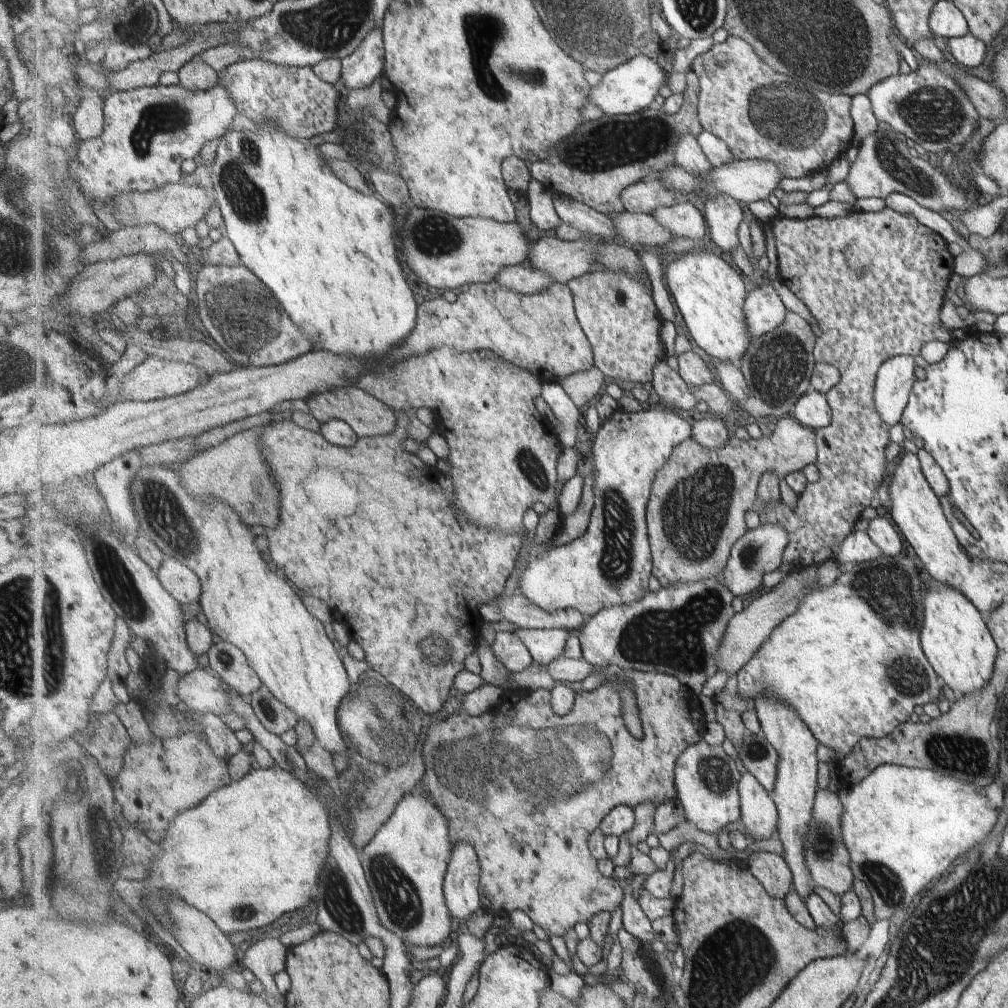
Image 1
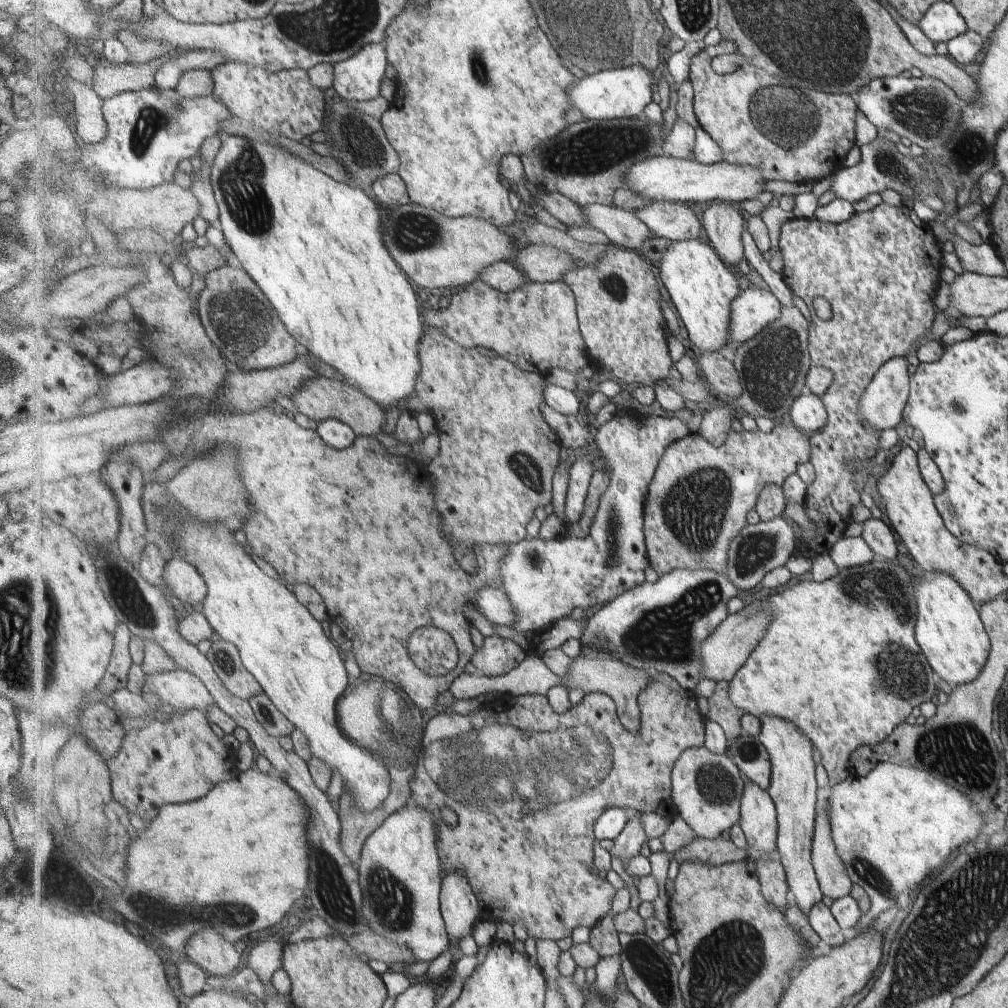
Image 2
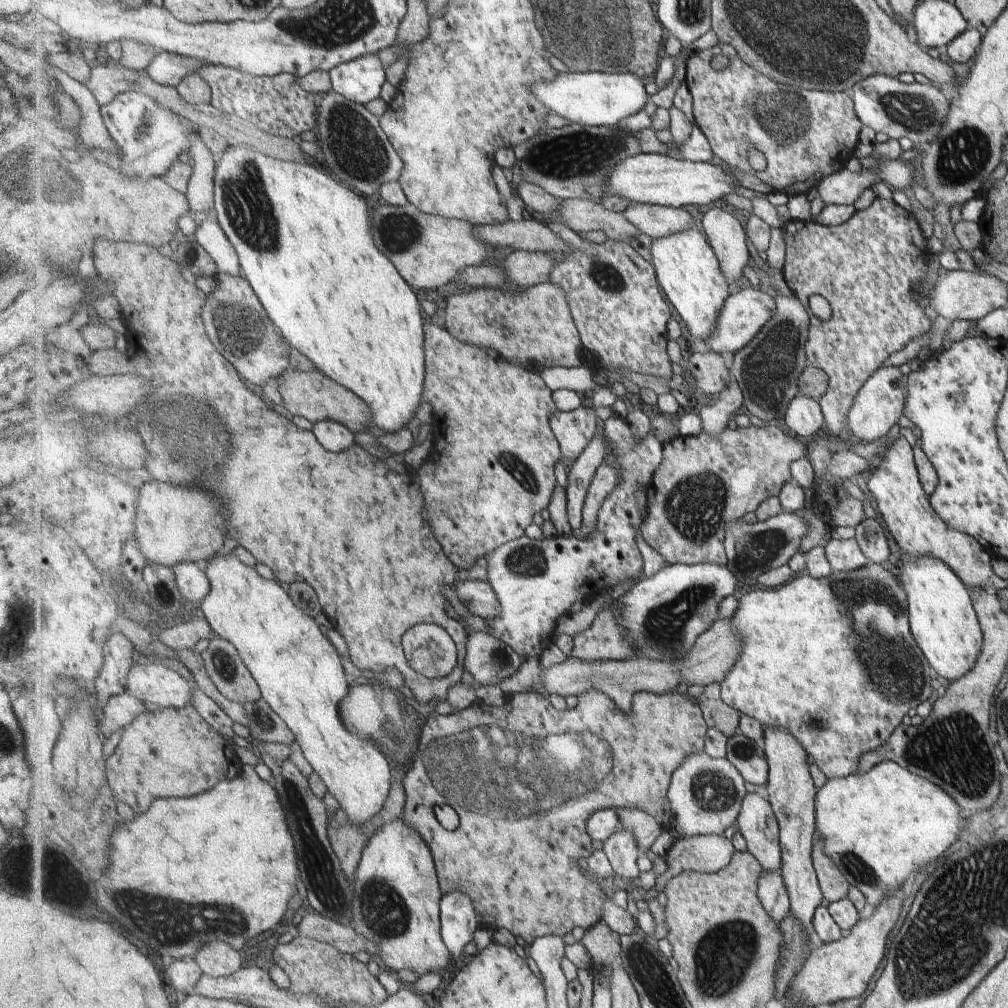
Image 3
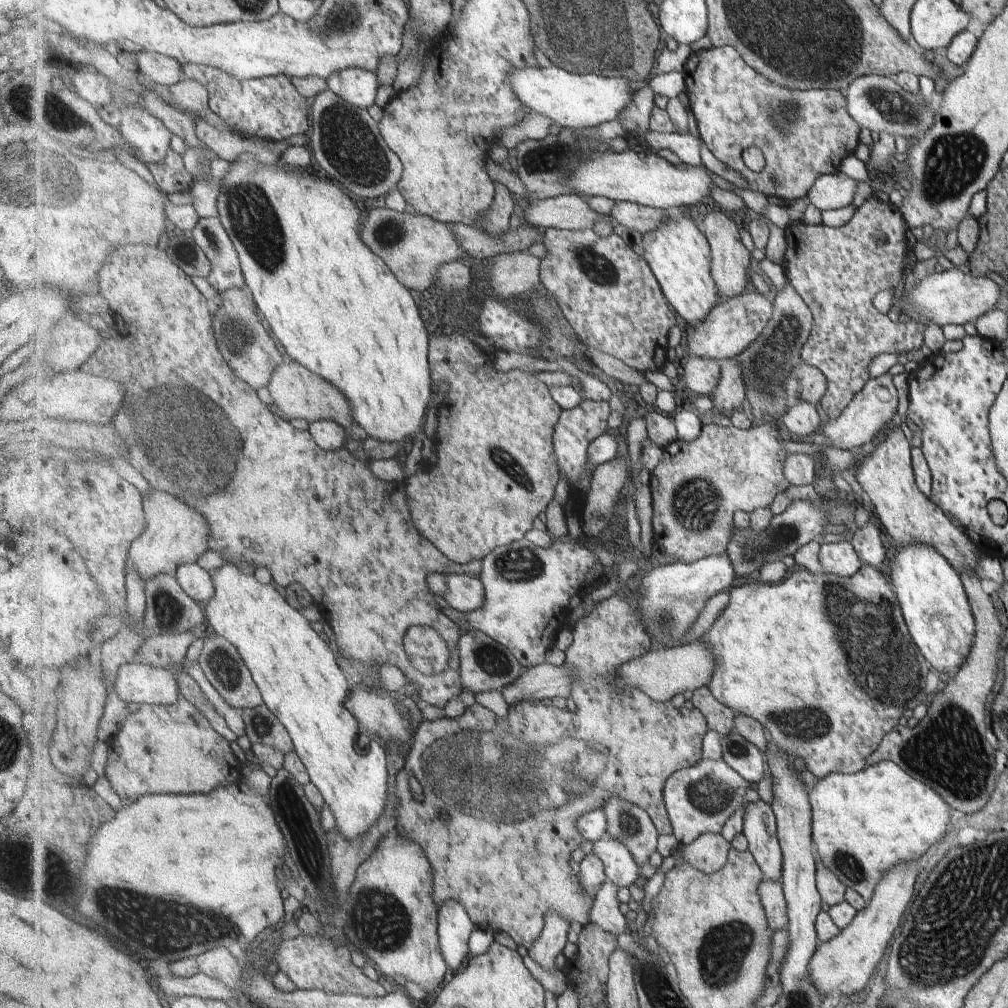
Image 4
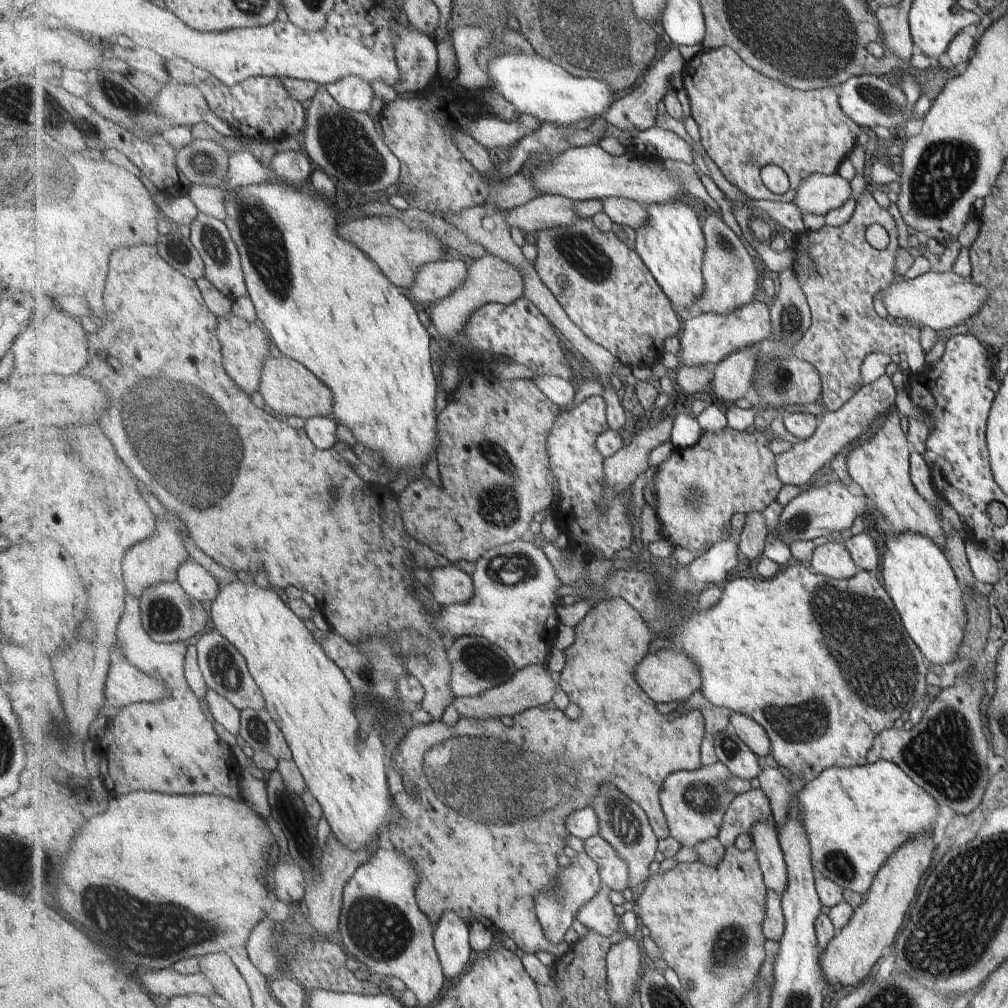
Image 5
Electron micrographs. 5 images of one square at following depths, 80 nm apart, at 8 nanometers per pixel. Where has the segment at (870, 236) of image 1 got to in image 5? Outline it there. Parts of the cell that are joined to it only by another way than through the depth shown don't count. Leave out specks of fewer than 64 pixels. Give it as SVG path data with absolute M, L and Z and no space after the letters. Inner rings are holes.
M865 190L856 203L856 208L849 221L840 227L824 225L818 231L802 230L794 235L794 254L797 251L804 251L812 257L812 262L816 263L816 269L813 274L805 271L795 270L799 282L806 294L808 305L812 310L812 325L804 334L803 340L800 340L794 346L794 354L799 359L813 363L820 372L823 392L821 403L824 404L827 412L837 412L841 410L849 400L855 396L855 393L866 382L862 373L864 360L871 353L885 353L889 356L893 354L906 354L906 362L911 373L923 372L923 352L919 346L919 328L915 324L902 322L901 324L889 324L887 320L877 316L877 310L873 306L873 298L891 284L893 278L893 268L895 268L895 250L897 250L897 232L893 218L885 207L875 200L871 191ZM871 224L880 224L888 234L888 244L884 249L877 250L867 242L865 232Z

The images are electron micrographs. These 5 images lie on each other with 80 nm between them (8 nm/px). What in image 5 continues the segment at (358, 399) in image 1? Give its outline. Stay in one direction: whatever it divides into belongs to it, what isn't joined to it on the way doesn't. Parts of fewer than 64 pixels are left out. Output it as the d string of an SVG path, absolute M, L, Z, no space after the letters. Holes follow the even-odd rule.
M269 357L262 374L259 390L266 404L279 414L298 416L303 420L311 417L329 417L335 420L334 392L316 374L295 359Z

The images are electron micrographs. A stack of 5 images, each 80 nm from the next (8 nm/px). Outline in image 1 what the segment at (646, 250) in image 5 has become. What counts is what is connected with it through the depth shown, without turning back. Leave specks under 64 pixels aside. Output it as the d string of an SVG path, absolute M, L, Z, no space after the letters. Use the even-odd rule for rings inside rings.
M702 248L701 251L687 252L683 257L671 262L665 271L668 289L672 293L682 318L685 320L690 336L696 344L712 358L726 363L741 365L744 354L749 350L754 336L750 333L748 320L745 314L745 299L748 292L741 274L733 265L710 251Z

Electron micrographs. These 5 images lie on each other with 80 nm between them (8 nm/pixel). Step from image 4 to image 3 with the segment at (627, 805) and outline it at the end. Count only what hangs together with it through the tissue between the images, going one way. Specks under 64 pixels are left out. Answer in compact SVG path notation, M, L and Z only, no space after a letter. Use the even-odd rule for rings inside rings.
M615 808L615 810L619 813L620 821L623 829L629 829L634 832L634 835L637 837L641 853L643 854L644 850L647 850L653 846L653 842L663 834L664 828L658 820L649 813L642 811L641 809L630 809L630 808Z

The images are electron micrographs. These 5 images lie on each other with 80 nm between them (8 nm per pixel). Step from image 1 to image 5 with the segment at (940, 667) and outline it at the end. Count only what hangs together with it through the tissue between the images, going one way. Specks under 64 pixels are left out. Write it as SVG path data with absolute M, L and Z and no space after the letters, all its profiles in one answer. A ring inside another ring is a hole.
M915 533L885 536L885 550L881 560L881 580L888 591L897 614L908 631L909 638L920 647L921 654L931 664L953 663L958 656L963 626L968 618L963 612L963 598L959 582L955 582L952 567L947 564L941 549L931 539Z

